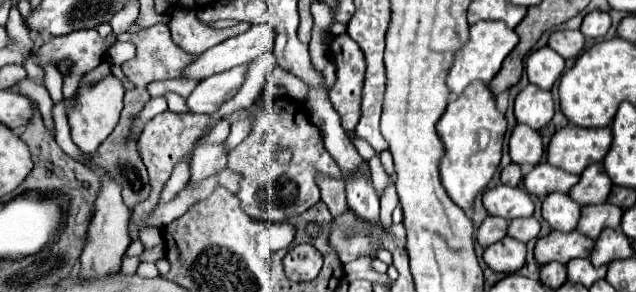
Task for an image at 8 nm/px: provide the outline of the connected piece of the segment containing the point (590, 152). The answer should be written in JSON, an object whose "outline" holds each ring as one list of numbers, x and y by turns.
{"outline":[[568,124,558,130,548,146,548,162,564,172,580,174,586,166,602,162,612,144,612,130,580,128]]}

